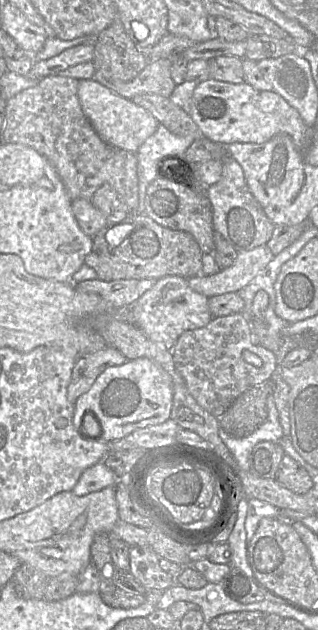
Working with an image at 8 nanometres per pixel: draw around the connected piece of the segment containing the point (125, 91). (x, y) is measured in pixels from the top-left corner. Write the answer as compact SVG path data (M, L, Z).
M171 58L149 62L137 77L128 82L106 79L97 71L92 79L127 99L145 93L170 98L176 87L171 77L171 65Z

